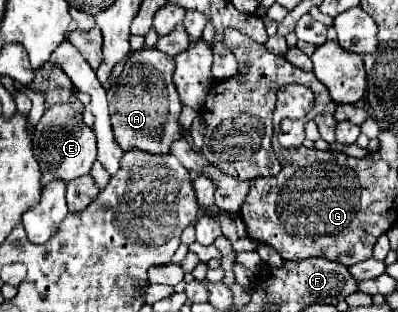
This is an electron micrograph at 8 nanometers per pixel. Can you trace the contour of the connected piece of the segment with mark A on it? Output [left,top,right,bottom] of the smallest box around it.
[108,47,182,153]

